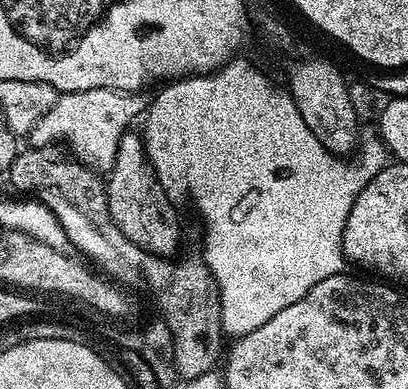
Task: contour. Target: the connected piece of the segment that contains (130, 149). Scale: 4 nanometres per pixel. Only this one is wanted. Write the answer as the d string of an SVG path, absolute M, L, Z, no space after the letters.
M130 130L121 139L119 150L115 150L115 162L107 173L110 215L115 226L136 246L151 255L173 258L181 252L181 220L173 209L174 200L163 190L151 166L144 139L135 132Z

